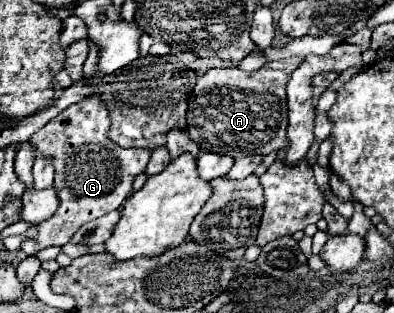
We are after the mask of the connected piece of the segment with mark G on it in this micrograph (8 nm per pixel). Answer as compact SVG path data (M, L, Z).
M89 96L87 100L83 98L81 102L65 108L29 138L35 156L43 156L43 152L47 152L47 156L51 156L51 164L55 164L53 188L59 196L59 208L47 222L39 224L39 234L35 238L21 244L21 250L27 256L33 256L49 246L67 244L83 224L121 208L131 196L131 186L145 170L151 150L119 148L113 140L109 140L109 128L107 108L99 98Z

